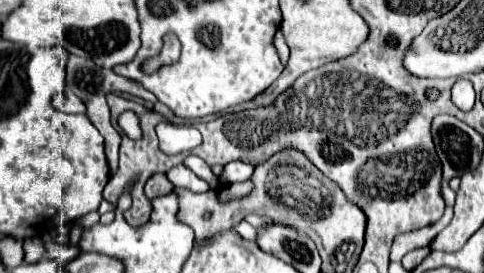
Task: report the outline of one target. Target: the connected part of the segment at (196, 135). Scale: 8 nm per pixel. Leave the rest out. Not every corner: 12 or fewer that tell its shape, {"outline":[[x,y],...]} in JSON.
{"outline":[[163,121],[157,135],[165,153],[191,151],[201,133]]}

